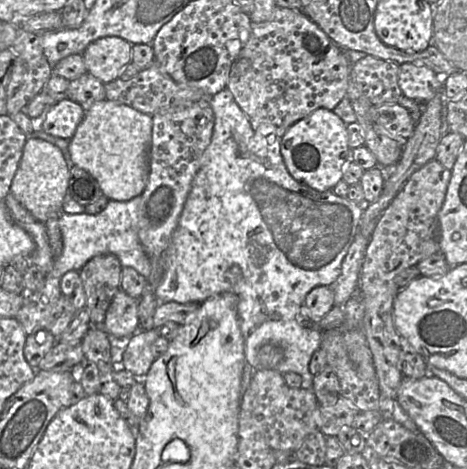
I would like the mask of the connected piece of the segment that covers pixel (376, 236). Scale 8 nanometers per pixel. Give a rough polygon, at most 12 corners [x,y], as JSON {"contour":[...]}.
{"contour":[[416,170],[380,217],[359,278],[382,397],[404,378],[402,270],[440,252],[451,171]]}

